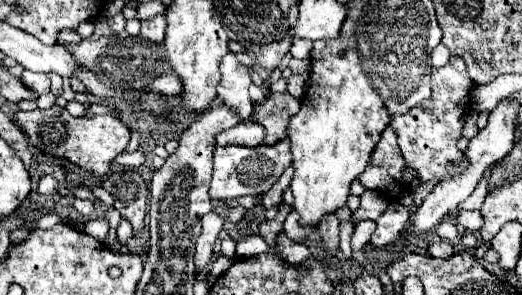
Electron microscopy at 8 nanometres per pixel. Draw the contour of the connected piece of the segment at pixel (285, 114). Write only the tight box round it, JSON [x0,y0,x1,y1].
[256,94,300,144]

